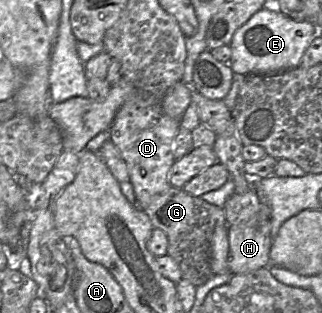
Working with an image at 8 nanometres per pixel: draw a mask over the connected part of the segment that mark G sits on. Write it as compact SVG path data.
M170 186L165 192L160 193L154 200L146 205L145 213L149 216L154 228L159 228L168 237L167 254L177 263L183 280L187 280L195 287L205 284L213 273L210 267L211 240L216 227L228 226L224 209L210 204L201 197L190 195L183 188Z

